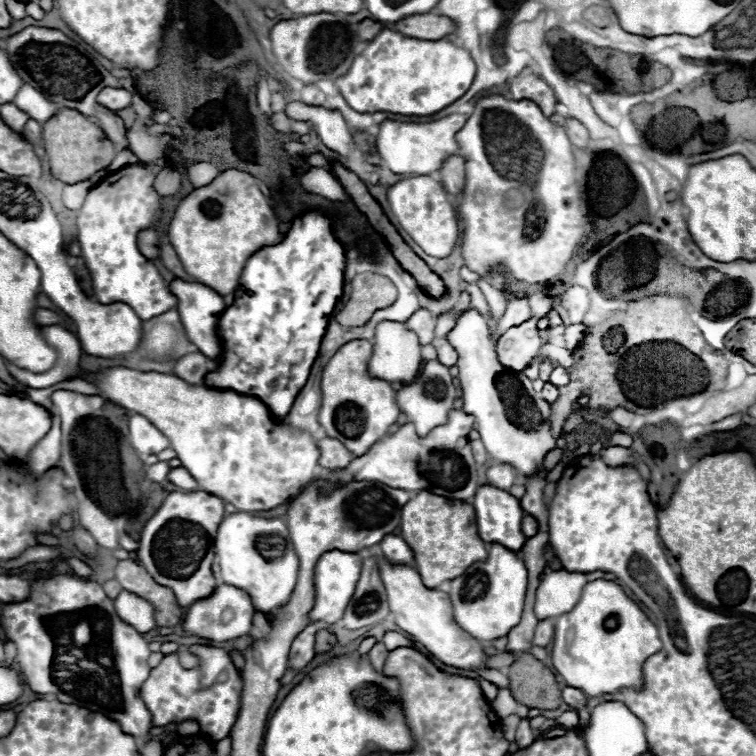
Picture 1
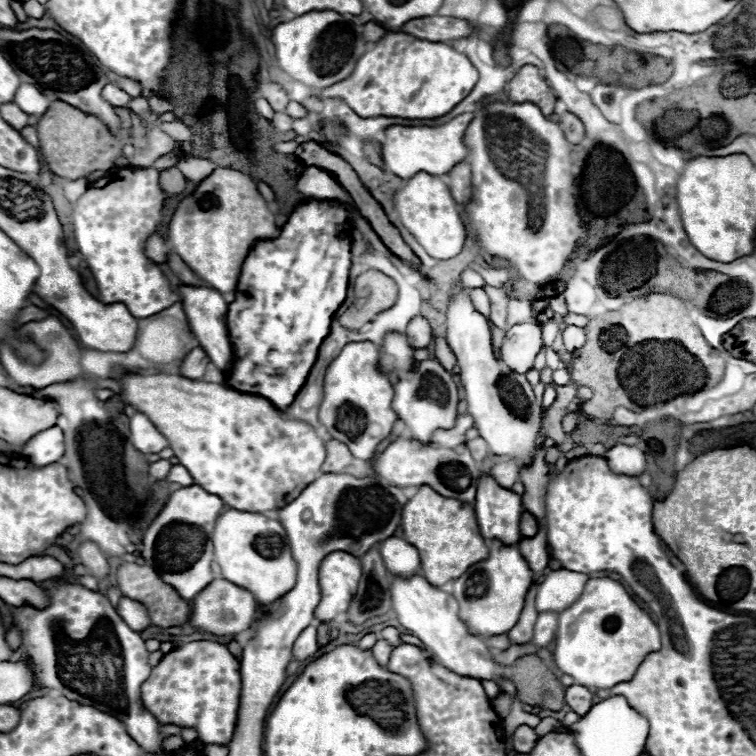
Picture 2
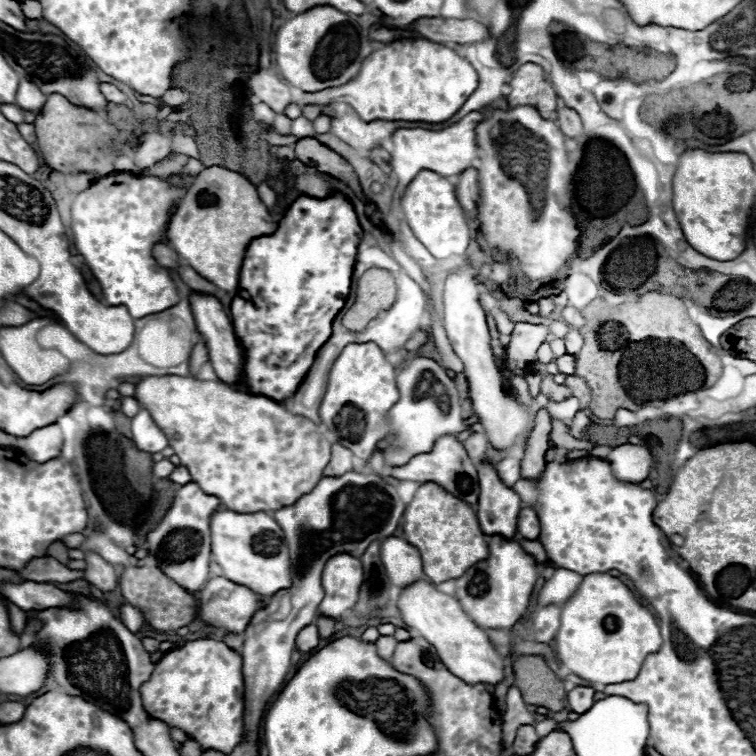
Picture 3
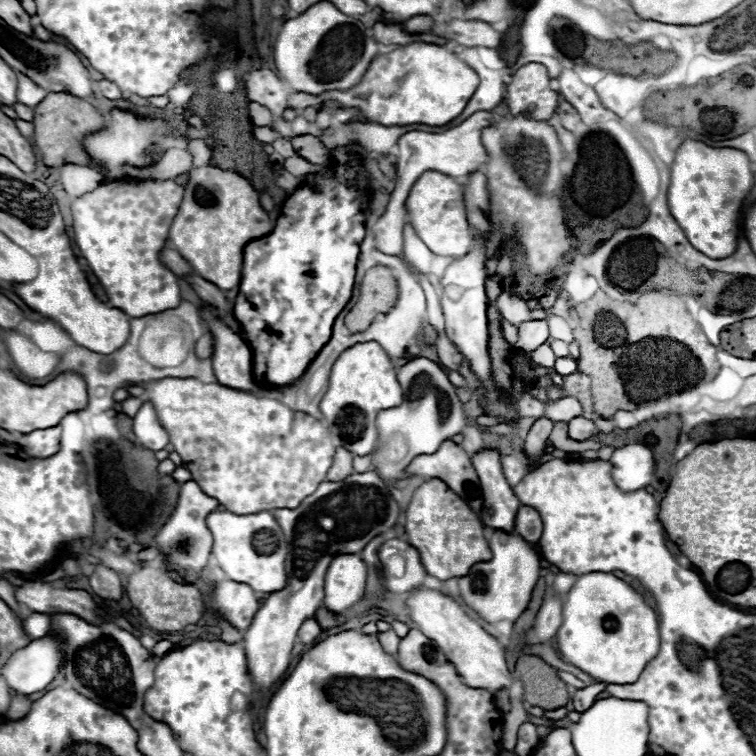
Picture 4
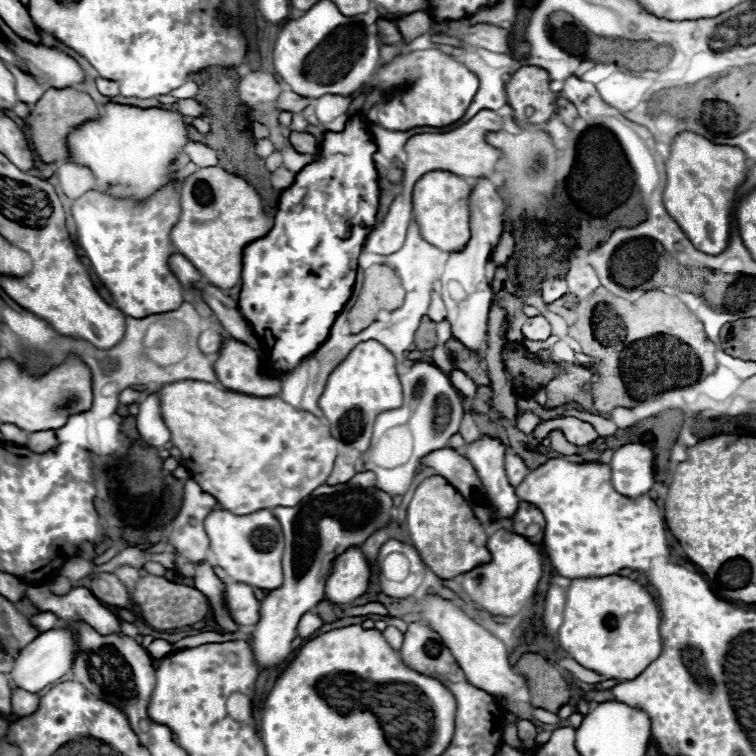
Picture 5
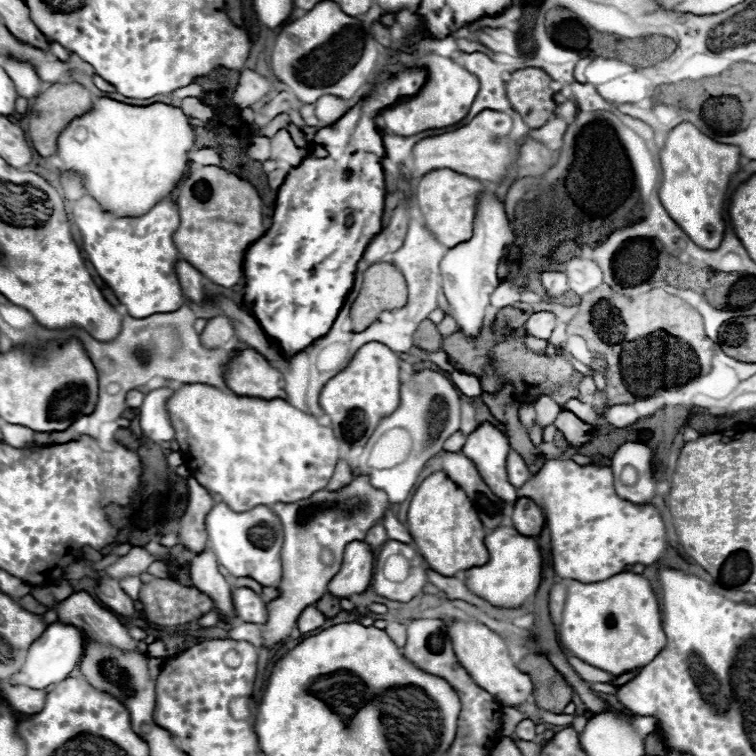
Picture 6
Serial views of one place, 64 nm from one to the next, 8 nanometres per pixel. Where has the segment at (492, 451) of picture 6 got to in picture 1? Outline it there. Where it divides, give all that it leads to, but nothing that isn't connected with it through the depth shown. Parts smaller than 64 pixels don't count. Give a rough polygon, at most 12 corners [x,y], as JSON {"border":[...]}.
{"border":[[480,486],[474,502],[478,536],[520,552],[520,500]]}

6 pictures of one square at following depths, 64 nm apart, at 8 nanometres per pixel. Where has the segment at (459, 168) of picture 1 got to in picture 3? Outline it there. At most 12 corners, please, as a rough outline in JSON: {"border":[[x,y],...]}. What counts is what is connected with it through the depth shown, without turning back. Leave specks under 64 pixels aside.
{"border":[[466,168],[456,198],[470,216],[478,202],[478,172]]}

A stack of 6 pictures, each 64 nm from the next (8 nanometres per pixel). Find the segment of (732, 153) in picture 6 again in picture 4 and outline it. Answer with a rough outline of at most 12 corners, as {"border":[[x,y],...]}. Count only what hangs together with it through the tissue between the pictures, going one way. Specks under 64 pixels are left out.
{"border":[[684,140],[668,206],[710,258],[738,246],[744,152]]}

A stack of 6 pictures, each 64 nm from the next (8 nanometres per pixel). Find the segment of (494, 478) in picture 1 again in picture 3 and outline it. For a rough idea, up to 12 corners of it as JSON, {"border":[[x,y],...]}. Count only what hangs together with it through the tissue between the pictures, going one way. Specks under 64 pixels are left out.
{"border":[[504,458],[496,464],[500,480],[512,488],[520,480],[520,460]]}

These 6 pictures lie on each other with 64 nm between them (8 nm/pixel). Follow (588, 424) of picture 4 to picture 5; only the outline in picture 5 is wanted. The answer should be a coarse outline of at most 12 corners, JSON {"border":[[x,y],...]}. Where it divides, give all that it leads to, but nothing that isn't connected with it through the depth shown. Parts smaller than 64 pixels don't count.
{"border":[[574,416],[550,420],[576,446],[598,438],[590,422]]}

